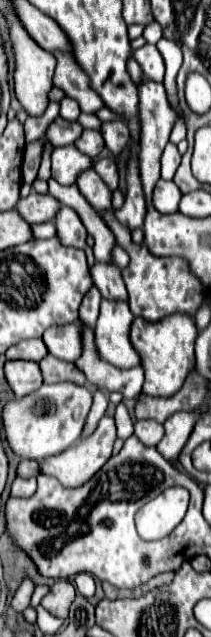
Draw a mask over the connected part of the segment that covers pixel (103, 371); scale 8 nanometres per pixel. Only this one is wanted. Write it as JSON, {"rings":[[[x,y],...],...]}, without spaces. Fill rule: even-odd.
{"rings":[[[80,323],[80,331],[84,337],[84,347],[82,347],[80,359],[76,359],[74,365],[86,375],[86,381],[94,387],[100,387],[100,389],[118,391],[126,399],[138,397],[142,383],[144,383],[142,367],[130,367],[130,369],[112,367],[108,361],[102,361],[96,351],[94,329]]]}

